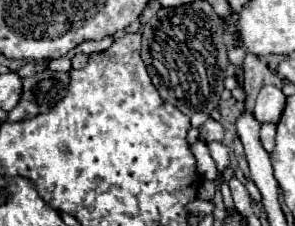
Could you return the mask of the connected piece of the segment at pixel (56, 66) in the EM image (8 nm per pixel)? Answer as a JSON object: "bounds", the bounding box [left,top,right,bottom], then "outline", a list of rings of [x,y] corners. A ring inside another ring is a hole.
{"bounds":[46,51,74,71],"outline":[[[70,51],[68,55],[50,61],[50,63],[46,65],[46,69],[48,69],[48,71],[70,71],[70,59],[72,59],[72,57],[74,57],[74,53]]]}

